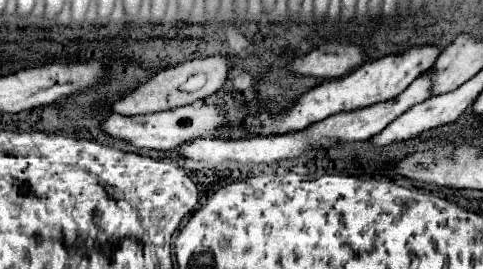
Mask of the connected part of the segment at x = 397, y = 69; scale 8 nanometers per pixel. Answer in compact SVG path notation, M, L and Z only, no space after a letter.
M424 46L424 48L410 48L402 56L384 56L380 60L366 62L364 66L360 66L358 70L354 70L352 74L348 74L344 78L328 80L328 82L322 82L322 84L310 88L306 94L302 94L294 102L294 106L290 110L276 112L276 114L262 112L262 114L256 114L256 116L246 116L242 120L244 130L248 134L254 134L254 136L296 132L296 130L304 130L306 126L332 116L332 114L350 112L350 110L358 110L358 108L366 108L366 106L390 100L390 98L398 96L400 92L404 92L422 72L426 72L428 66L434 64L438 54L440 54L438 48Z

